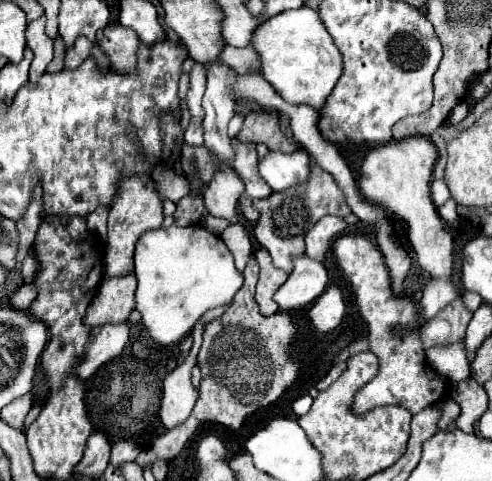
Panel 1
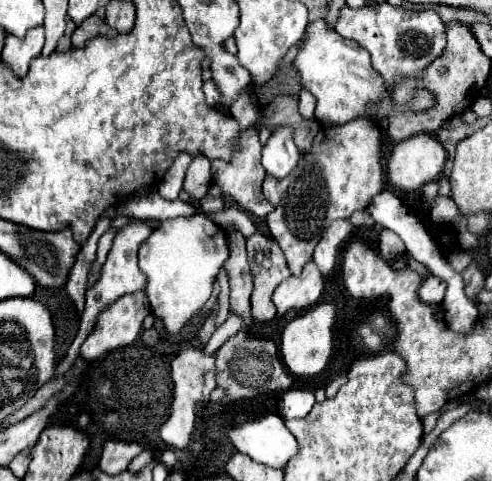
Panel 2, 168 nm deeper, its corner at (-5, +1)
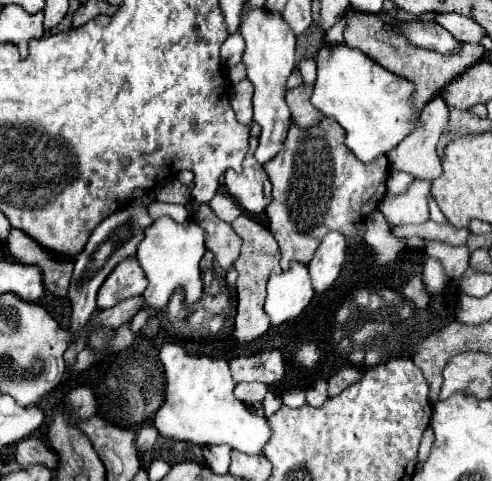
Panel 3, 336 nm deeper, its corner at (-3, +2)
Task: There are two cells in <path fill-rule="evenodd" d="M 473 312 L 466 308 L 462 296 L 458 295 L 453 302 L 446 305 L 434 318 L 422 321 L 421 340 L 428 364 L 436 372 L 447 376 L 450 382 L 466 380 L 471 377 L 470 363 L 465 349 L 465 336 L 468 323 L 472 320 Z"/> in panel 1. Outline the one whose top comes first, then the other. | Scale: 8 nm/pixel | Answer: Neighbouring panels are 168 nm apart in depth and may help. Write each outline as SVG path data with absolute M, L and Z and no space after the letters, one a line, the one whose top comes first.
M458 295L434 318L422 321L421 340L424 350L465 339L467 326L472 317L473 312L466 308L462 296Z
M465 339L425 350L428 364L436 372L447 376L450 382L466 380L471 377L470 363L465 349Z

